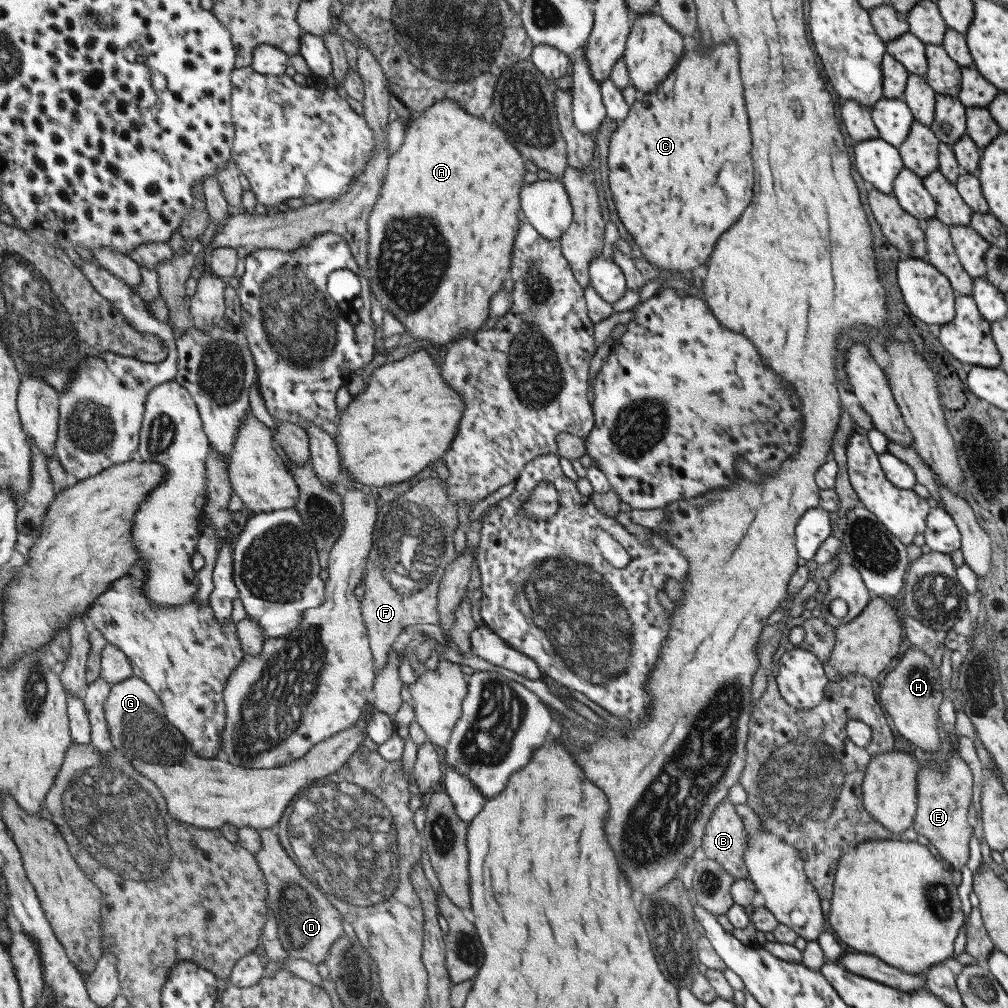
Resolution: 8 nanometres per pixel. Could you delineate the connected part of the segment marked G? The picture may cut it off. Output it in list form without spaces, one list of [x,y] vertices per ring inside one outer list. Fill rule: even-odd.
[[[389,648],[388,662],[384,668],[375,668],[375,685],[372,689],[368,704],[368,716],[360,718],[353,726],[341,730],[325,742],[316,744],[303,758],[294,760],[279,768],[245,768],[237,766],[224,758],[206,759],[200,757],[197,751],[192,749],[191,743],[185,735],[171,724],[166,713],[162,698],[149,686],[145,679],[131,677],[119,684],[113,684],[110,695],[105,701],[106,719],[110,728],[112,741],[115,748],[123,752],[124,756],[133,762],[135,766],[146,777],[153,779],[155,784],[163,791],[169,805],[170,813],[179,820],[194,824],[204,829],[221,829],[223,825],[234,824],[237,828],[256,828],[259,832],[275,826],[288,809],[288,805],[302,791],[303,788],[313,784],[317,778],[325,778],[330,774],[336,773],[341,765],[352,758],[354,750],[362,745],[364,722],[375,712],[379,711],[389,717],[397,712],[402,703],[399,697],[402,682],[397,675],[399,660],[395,652]]]

